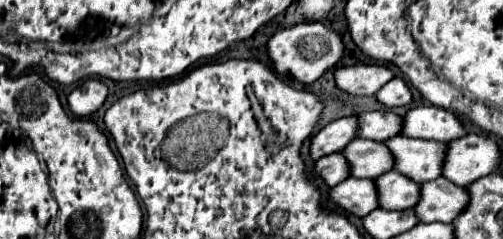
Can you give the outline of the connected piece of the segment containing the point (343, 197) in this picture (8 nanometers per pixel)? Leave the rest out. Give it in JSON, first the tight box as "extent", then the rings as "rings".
{"extent":[330,177,380,217],"rings":[[[350,177],[340,185],[332,187],[330,199],[340,205],[344,211],[354,213],[358,217],[366,217],[374,209],[380,207],[376,199],[376,185],[370,179],[356,179]]]}

